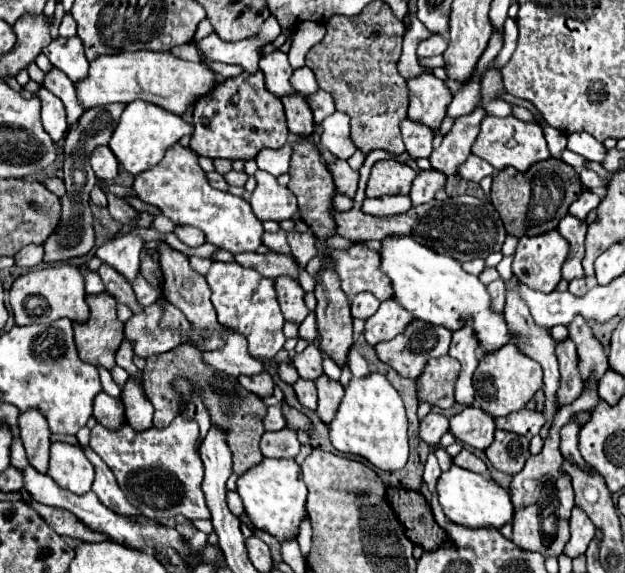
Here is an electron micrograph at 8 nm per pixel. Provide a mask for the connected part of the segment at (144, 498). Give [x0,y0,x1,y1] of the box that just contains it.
[91,413,207,521]

